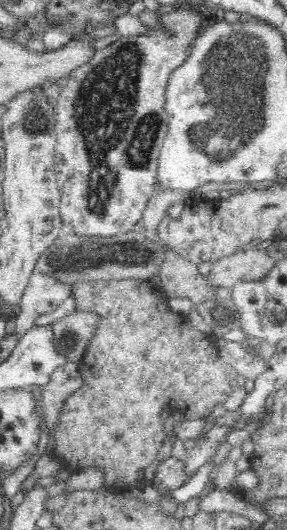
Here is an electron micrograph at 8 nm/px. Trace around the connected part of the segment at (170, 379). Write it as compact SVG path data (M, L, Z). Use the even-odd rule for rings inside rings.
M125 254L119 256L119 262L122 281L98 280L75 285L73 296L77 300L77 308L99 312L101 323L81 360L80 370L83 377L87 378L87 383L83 389L65 399L60 412L54 455L74 472L89 466L97 467L103 471L106 485L135 483L137 486L137 480L151 467L156 448L164 437L160 423L162 412L169 406L179 406L187 407L193 413L209 413L237 389L237 375L232 366L229 370L229 364L221 360L219 355L207 355L209 351L217 353L218 347L195 331L187 318L172 312L165 295L155 293L148 282L123 280ZM201 339L207 341L207 345L201 347Z

